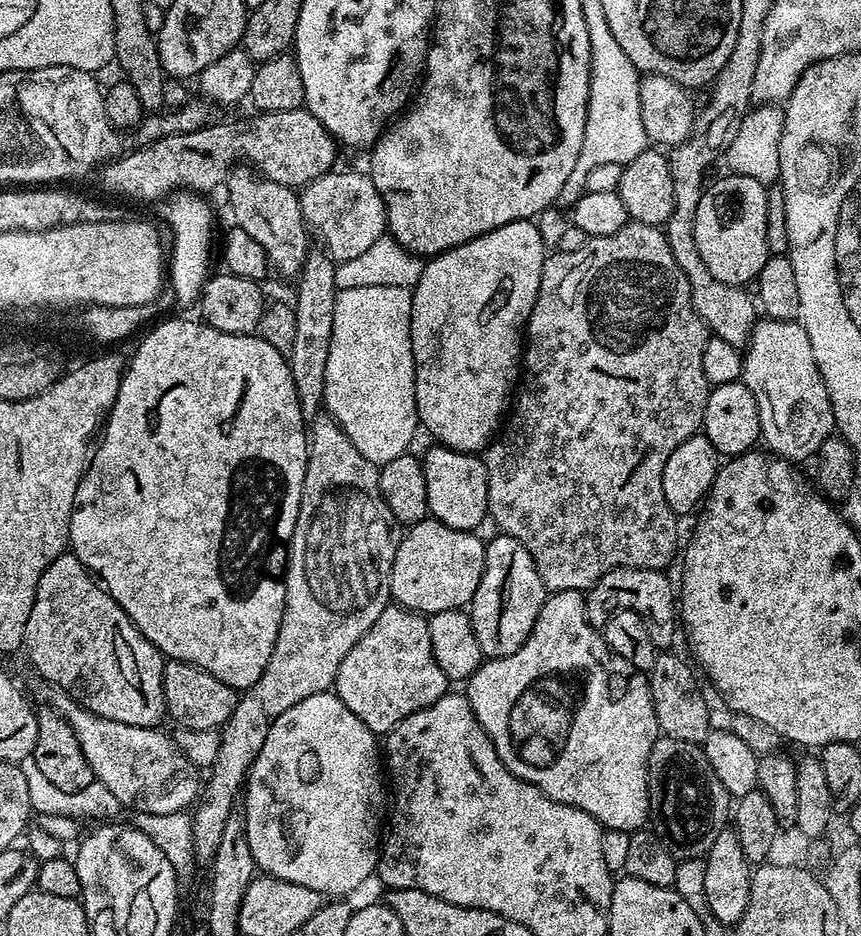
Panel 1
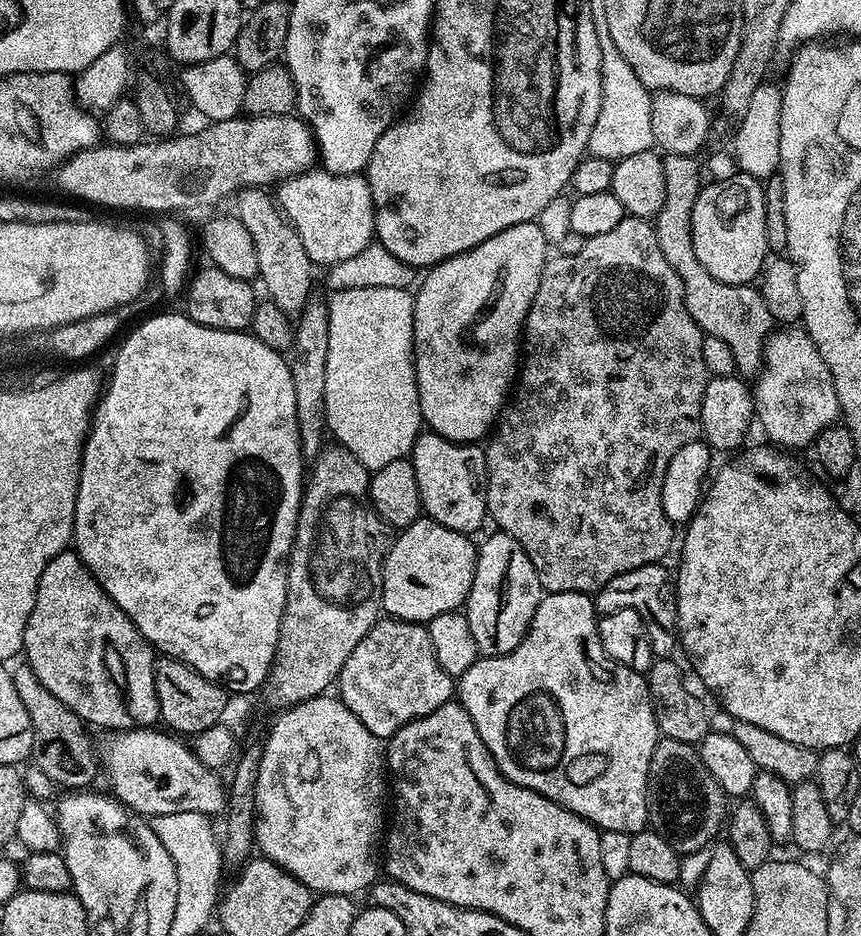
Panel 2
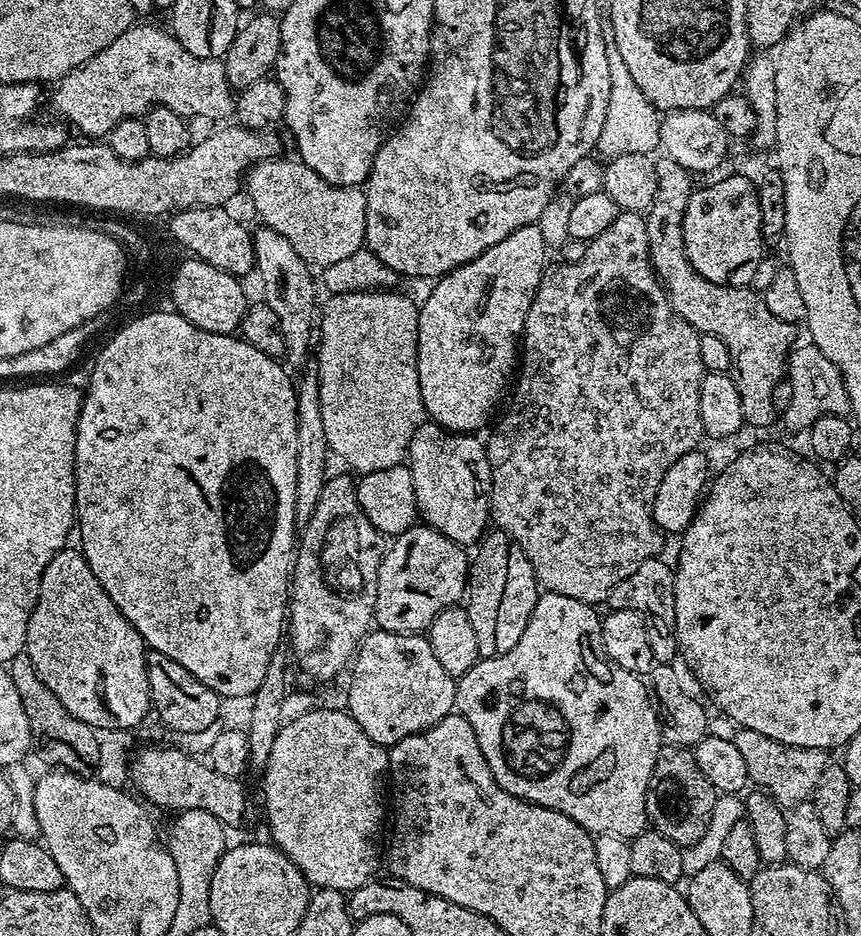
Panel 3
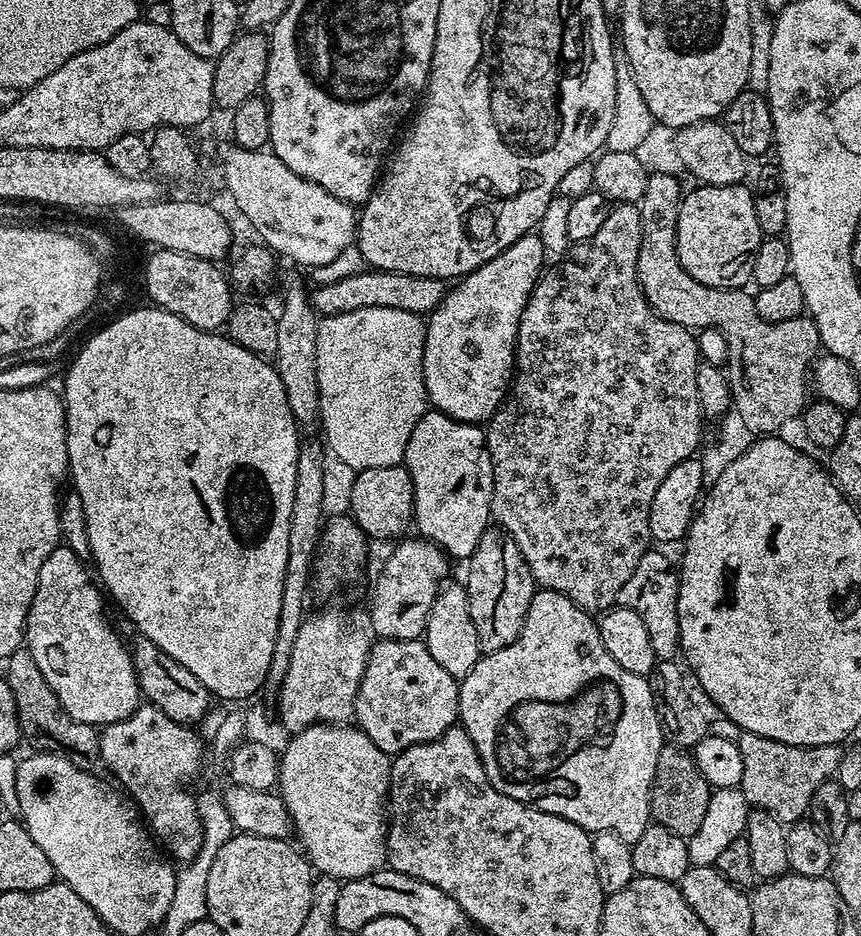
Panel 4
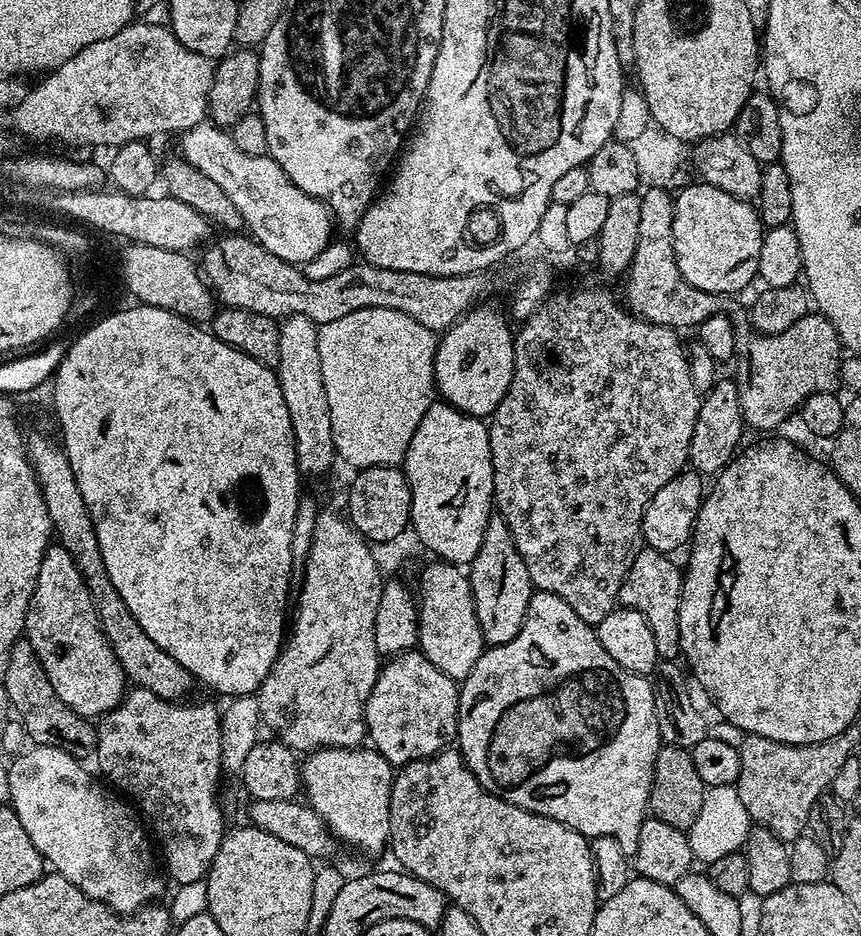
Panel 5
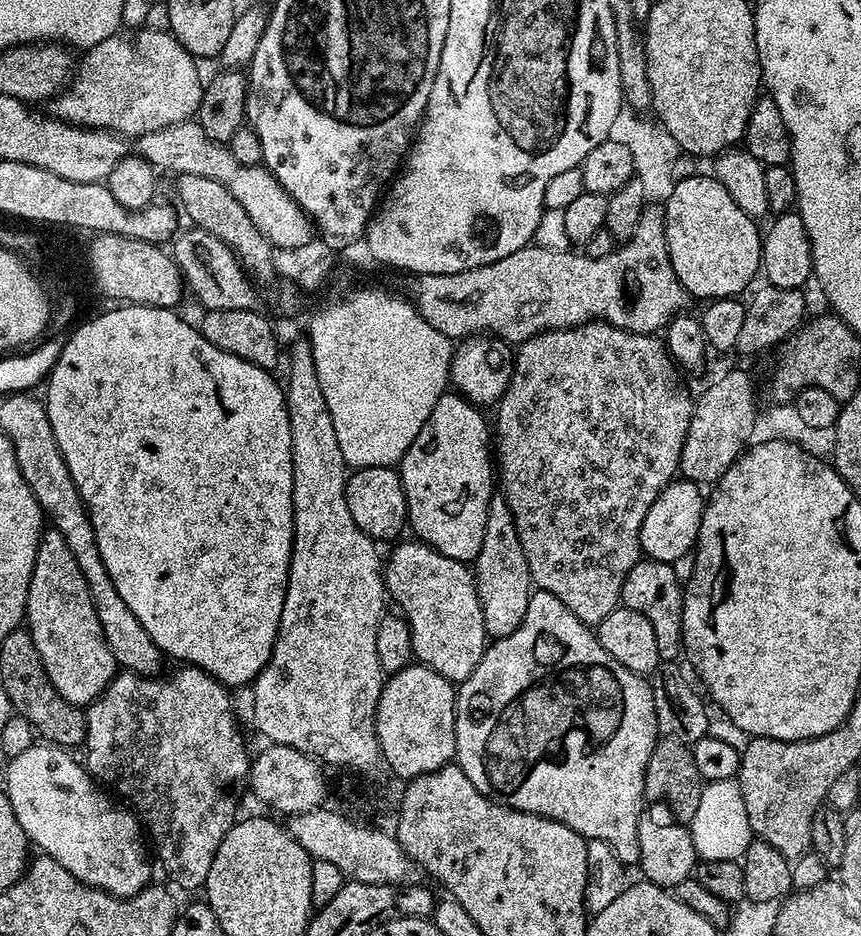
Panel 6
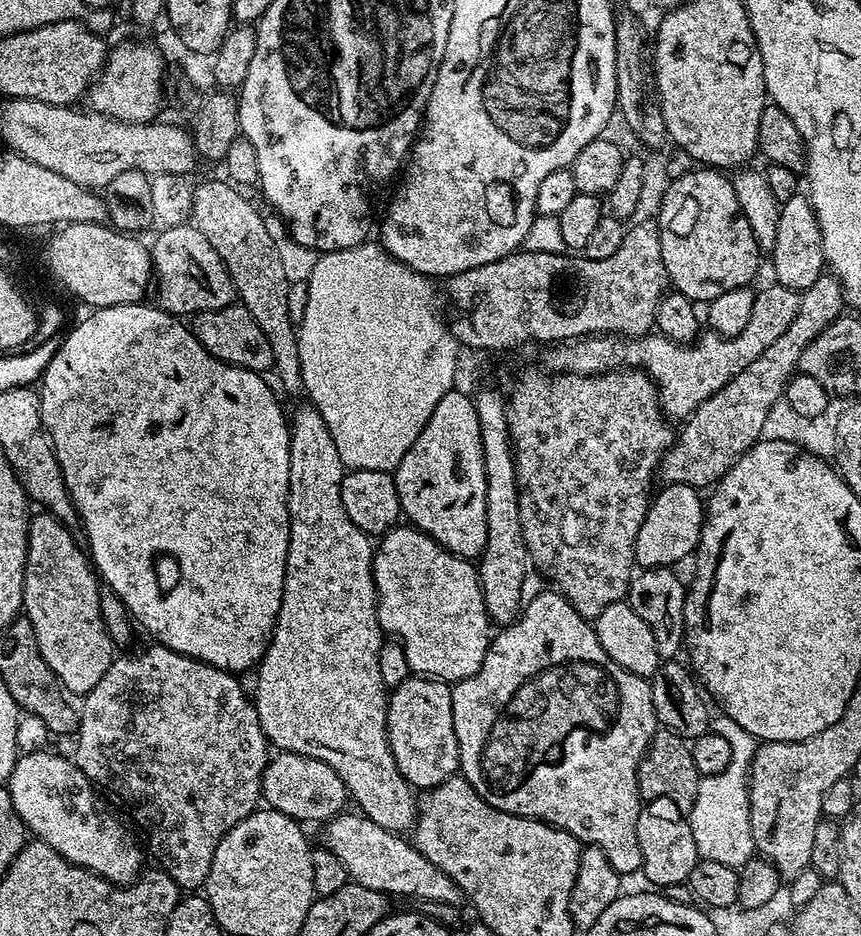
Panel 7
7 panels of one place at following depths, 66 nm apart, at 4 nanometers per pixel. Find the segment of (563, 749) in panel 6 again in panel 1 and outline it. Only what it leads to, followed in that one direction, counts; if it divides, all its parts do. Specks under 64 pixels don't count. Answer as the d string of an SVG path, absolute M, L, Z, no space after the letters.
M574 590L551 593L545 599L542 610L536 619L536 624L530 630L526 642L522 642L522 646L518 646L518 650L514 650L514 654L485 659L481 663L480 669L466 682L466 688L468 688L466 695L478 722L494 742L494 746L498 750L498 758L502 758L504 765L514 775L530 782L538 790L542 790L554 802L562 802L566 806L586 810L586 814L590 814L604 828L633 833L643 829L650 820L648 811L648 759L656 737L661 735L661 731L654 714L647 675L634 666L630 666L630 662L626 662L626 658L618 658L618 654L614 654L606 646L603 635L588 623L584 613L584 597L584 592L575 592Z

